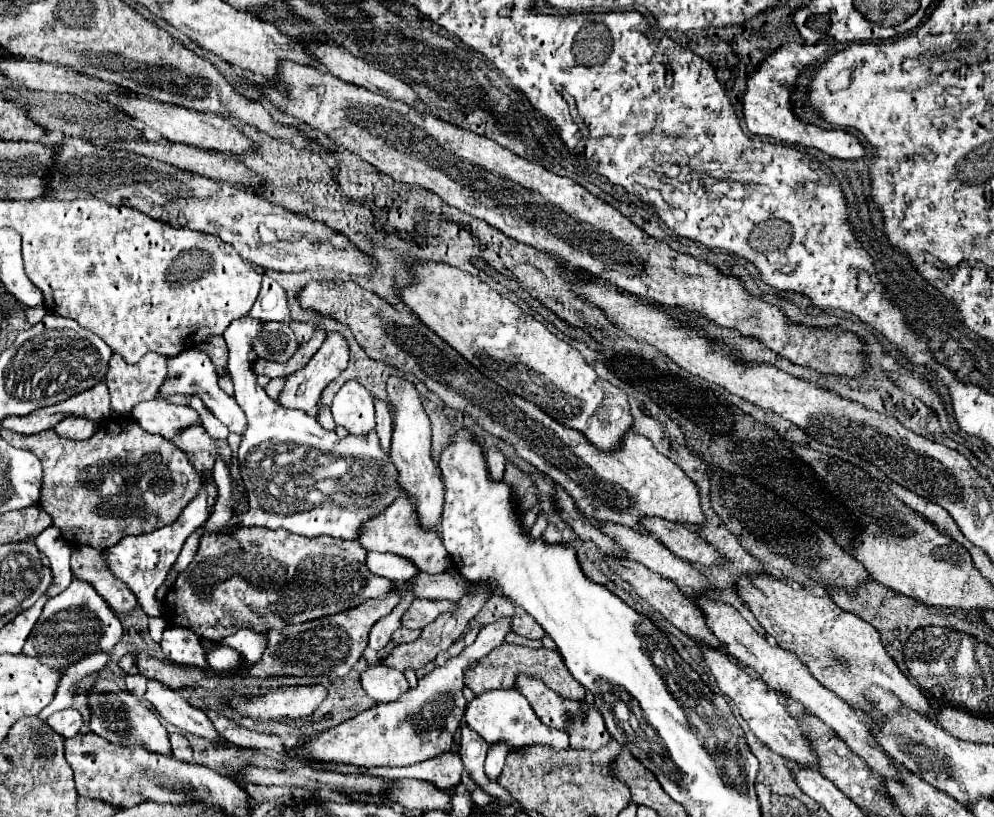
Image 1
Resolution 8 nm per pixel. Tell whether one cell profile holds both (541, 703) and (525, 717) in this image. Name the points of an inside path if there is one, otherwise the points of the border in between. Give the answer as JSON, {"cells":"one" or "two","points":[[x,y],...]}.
{"cells":"two","points":[[512,689],[519,691],[526,697],[530,702],[530,707],[532,707],[538,719],[544,725],[566,732],[569,735],[569,746]]}

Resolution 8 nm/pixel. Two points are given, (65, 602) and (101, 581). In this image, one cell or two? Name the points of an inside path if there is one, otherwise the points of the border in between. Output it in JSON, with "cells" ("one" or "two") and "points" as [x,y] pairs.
{"cells":"two","points":[[73,578],[90,583],[113,609],[113,612],[120,615]]}

